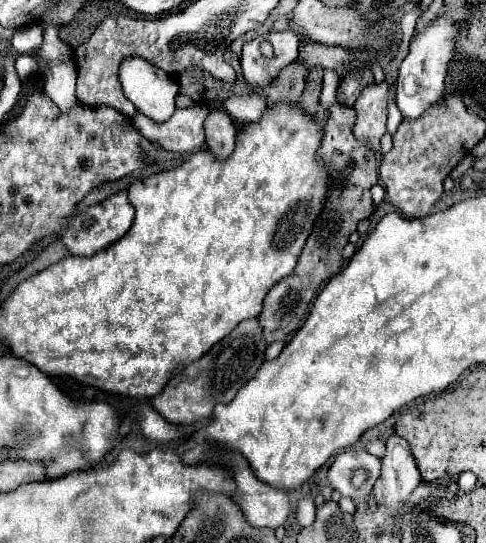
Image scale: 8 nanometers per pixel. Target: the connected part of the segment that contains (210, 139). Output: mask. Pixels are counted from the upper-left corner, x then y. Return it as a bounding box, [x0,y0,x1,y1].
[205,109,237,159]

